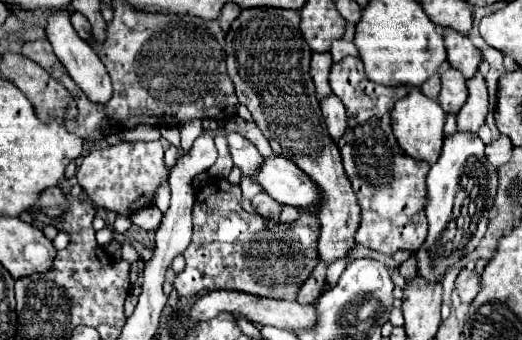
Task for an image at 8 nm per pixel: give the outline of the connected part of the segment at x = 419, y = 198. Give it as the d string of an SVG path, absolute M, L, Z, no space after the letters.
M345 57L343 61L335 63L331 67L329 85L331 85L333 93L343 101L349 121L353 121L353 123L349 123L351 135L343 133L343 137L337 141L337 147L343 157L345 173L351 181L351 187L361 205L361 223L355 233L355 243L365 245L383 255L393 255L397 249L407 249L407 251L417 249L417 245L421 245L421 241L425 241L425 211L423 211L423 207L425 207L425 177L427 177L427 171L431 165L409 157L399 147L399 143L395 141L395 135L391 133L389 115L383 115L381 109L385 109L385 107L379 107L379 101L385 101L385 105L389 109L391 103L395 103L395 99L399 99L401 93L405 93L405 89L403 87L383 87L383 85L367 79L367 75L363 71L363 61L359 57Z

